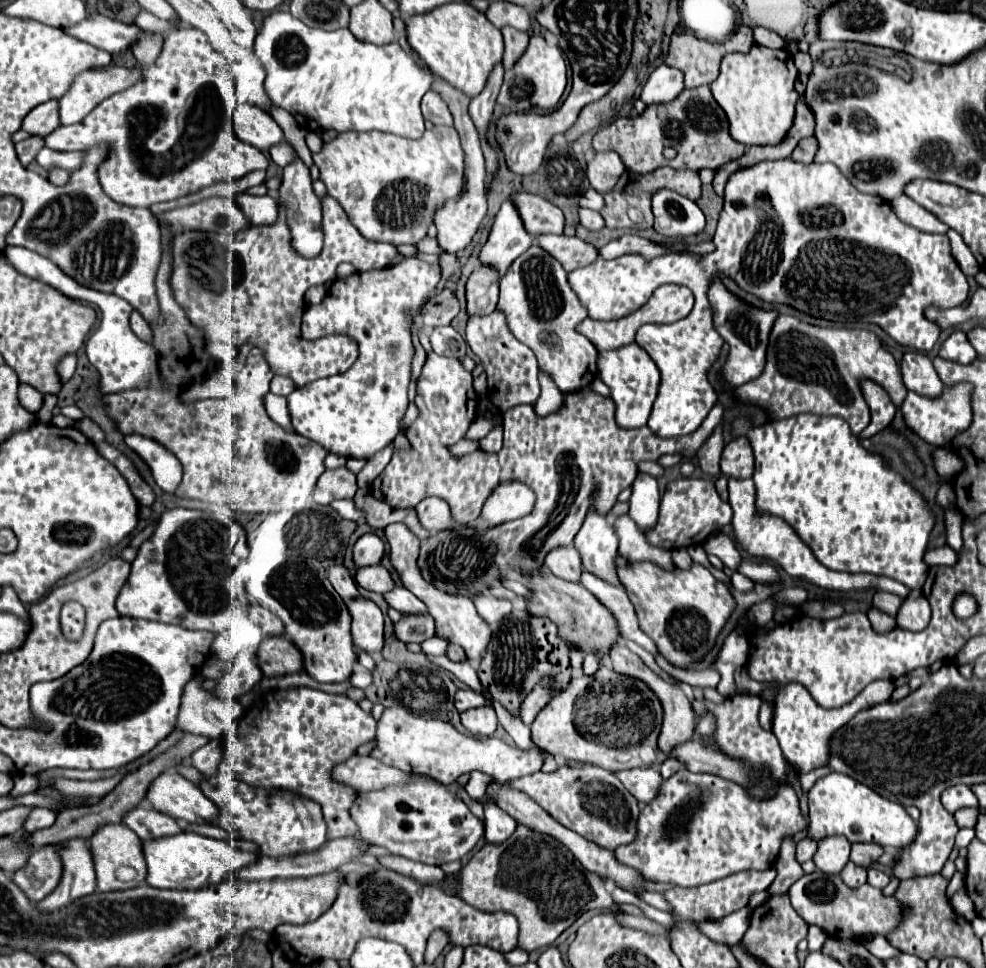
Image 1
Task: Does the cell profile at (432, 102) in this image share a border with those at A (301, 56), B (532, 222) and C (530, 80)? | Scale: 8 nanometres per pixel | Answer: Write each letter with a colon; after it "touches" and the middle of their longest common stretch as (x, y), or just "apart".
A: touches (420, 106)
B: apart
C: apart

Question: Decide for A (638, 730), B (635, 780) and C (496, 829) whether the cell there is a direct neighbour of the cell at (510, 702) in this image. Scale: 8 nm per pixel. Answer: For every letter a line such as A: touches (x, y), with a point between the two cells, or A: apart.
A: touches (566, 684)
B: apart
C: apart

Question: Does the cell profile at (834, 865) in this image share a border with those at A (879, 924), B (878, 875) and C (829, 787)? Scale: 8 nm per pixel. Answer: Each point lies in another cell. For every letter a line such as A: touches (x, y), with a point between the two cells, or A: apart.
A: touches (827, 873)
B: apart
C: touches (836, 835)

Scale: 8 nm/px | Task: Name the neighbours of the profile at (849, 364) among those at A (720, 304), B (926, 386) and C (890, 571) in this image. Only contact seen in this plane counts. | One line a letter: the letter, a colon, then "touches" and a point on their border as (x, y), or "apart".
A: touches (765, 354)
B: touches (899, 371)
C: touches (826, 415)

